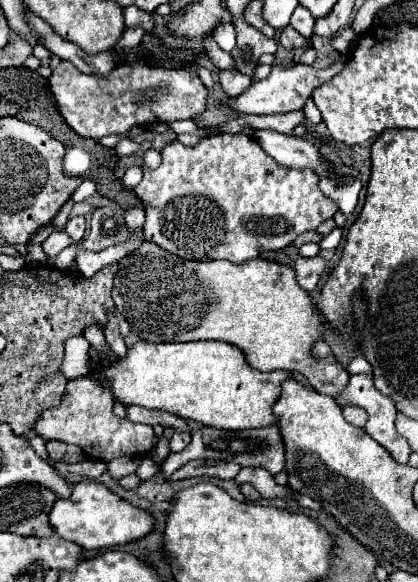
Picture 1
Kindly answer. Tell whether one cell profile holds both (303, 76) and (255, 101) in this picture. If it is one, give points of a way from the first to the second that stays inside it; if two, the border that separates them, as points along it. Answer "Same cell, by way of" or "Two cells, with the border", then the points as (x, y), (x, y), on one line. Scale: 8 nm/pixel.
Same cell, by way of (254, 97)

